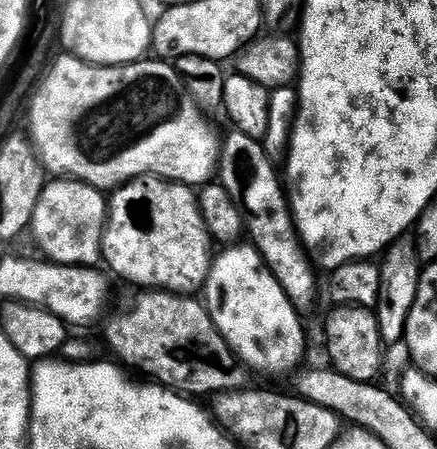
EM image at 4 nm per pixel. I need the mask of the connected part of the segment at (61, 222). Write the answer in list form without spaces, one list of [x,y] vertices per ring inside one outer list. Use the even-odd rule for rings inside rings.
[[[71,178],[53,179],[45,183],[44,193],[38,198],[38,206],[32,215],[30,236],[36,239],[37,246],[45,252],[43,255],[53,264],[99,265],[104,230],[108,223],[108,205],[109,201],[101,189]]]

